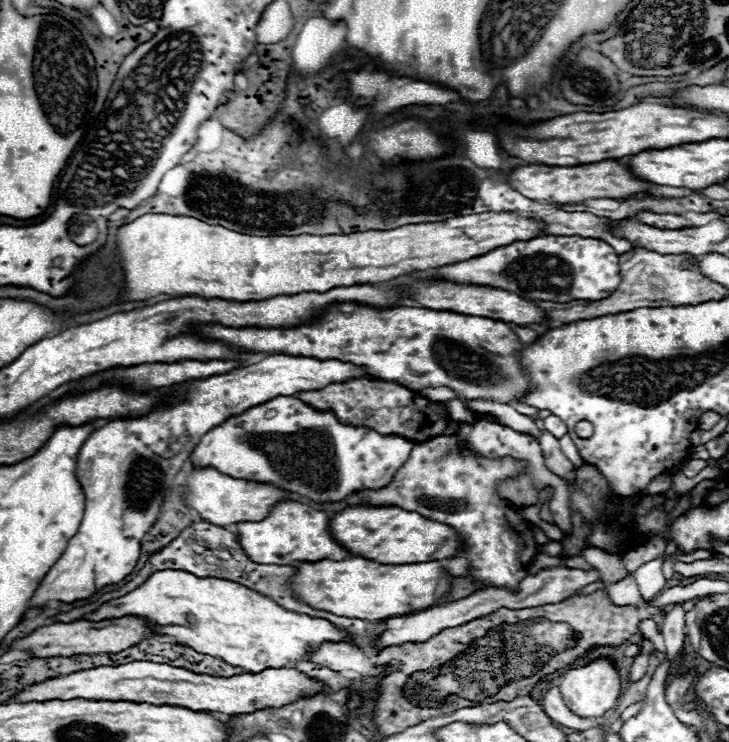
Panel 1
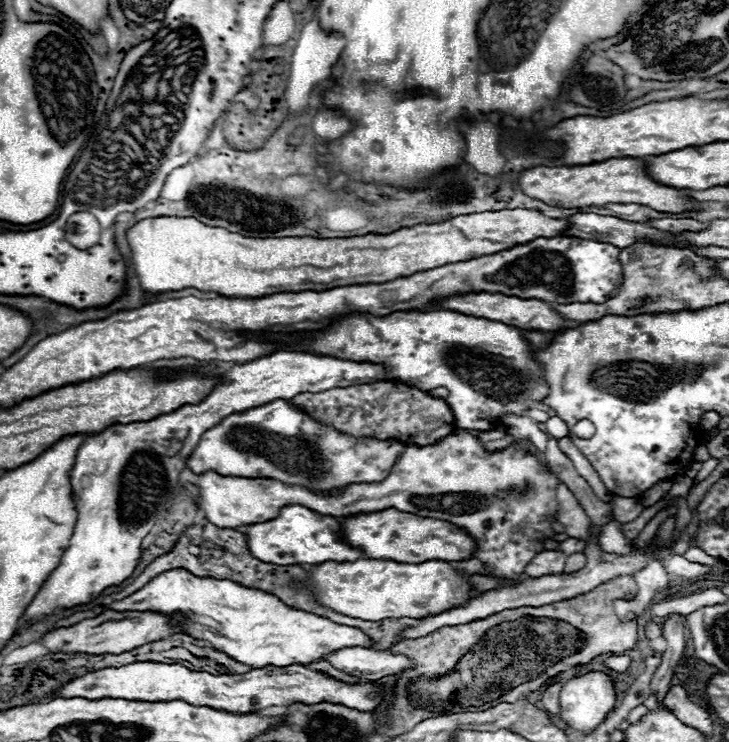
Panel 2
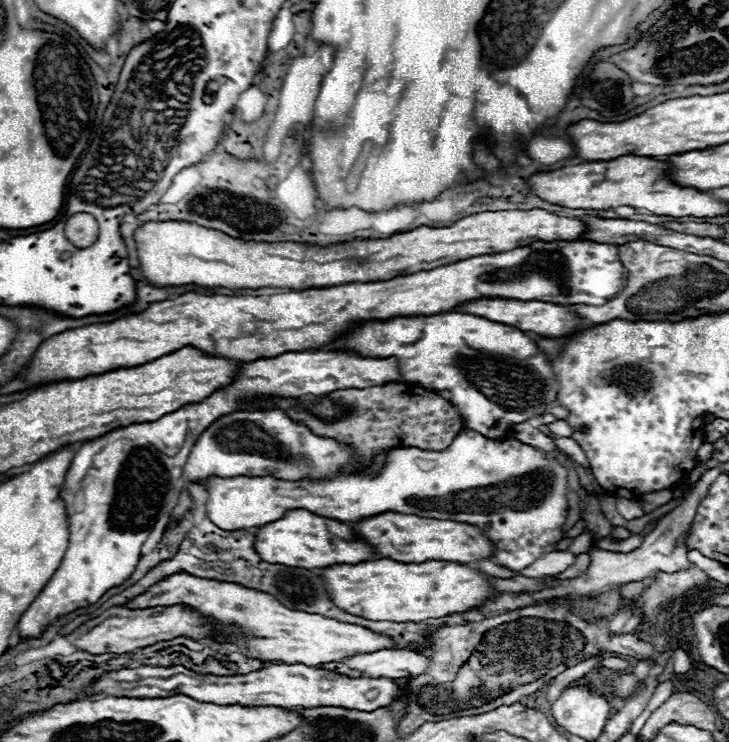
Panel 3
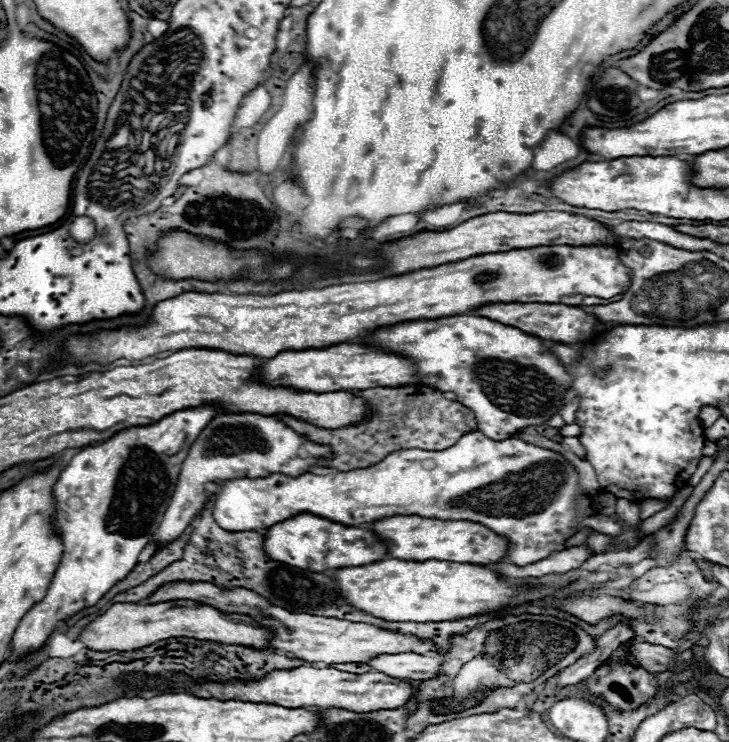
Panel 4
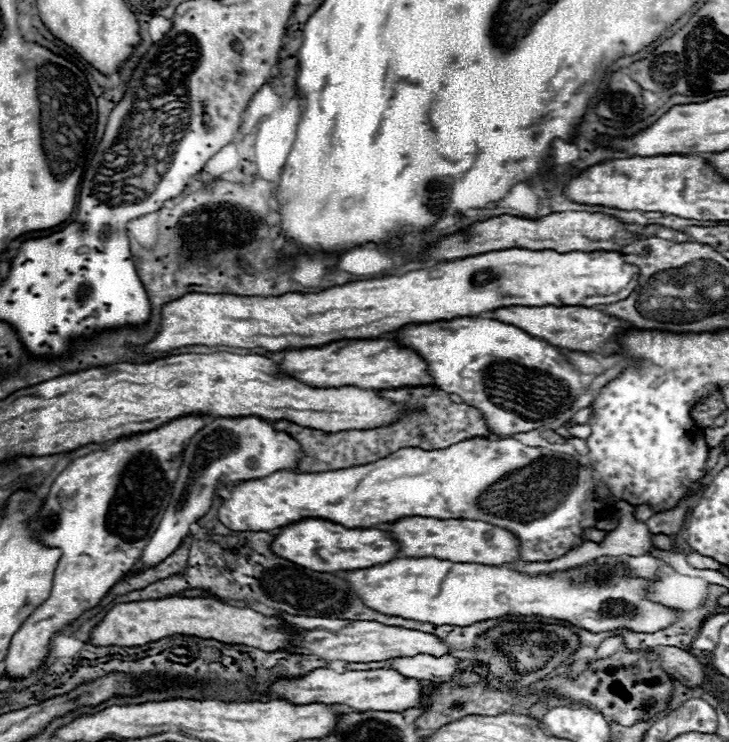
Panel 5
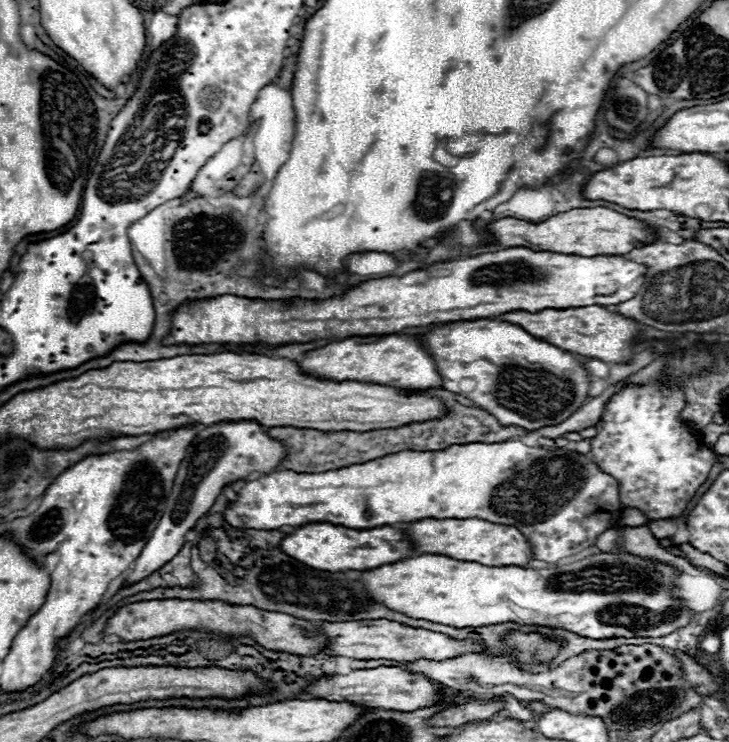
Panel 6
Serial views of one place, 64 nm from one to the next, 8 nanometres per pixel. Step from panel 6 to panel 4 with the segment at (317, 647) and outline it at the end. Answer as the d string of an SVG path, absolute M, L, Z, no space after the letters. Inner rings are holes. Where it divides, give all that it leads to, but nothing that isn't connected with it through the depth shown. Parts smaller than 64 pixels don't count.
M188 600L176 602L160 602L160 604L114 604L108 612L98 616L94 622L86 624L80 642L96 652L104 650L136 650L140 646L150 646L152 642L160 642L164 638L188 636L196 640L214 640L228 644L242 644L262 648L270 634L264 634L252 618L244 618L240 614L220 614L210 606L200 606Z

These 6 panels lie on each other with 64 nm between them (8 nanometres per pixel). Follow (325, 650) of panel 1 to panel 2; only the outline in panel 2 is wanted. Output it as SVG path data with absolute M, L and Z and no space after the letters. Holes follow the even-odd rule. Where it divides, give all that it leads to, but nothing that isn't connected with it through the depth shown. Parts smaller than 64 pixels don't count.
M360 646L340 648L332 654L328 654L324 660L346 674L360 676L362 680L380 680L384 676L396 676L412 664L402 654L392 656L388 650L372 652L372 650L360 648Z

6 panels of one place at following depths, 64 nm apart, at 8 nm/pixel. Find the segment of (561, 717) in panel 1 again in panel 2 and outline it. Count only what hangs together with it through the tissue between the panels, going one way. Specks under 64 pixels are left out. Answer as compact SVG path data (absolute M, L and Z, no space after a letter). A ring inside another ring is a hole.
M554 682L544 690L542 702L544 702L544 710L550 716L558 716L560 718L560 682Z

